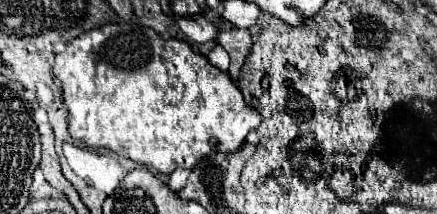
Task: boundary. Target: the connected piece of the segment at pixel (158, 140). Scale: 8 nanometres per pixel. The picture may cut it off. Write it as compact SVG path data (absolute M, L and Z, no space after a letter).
M103 24L99 28L93 28L89 32L83 32L81 36L77 36L75 40L71 40L65 48L65 52L61 54L55 54L55 64L53 64L53 74L61 80L61 86L63 86L63 98L65 98L65 106L69 110L69 134L75 142L79 142L81 146L85 148L105 148L105 150L111 150L119 156L125 156L129 160L135 160L139 164L147 164L147 166L153 166L157 168L159 172L163 174L171 174L175 168L193 168L193 164L201 158L201 156L207 156L211 150L219 150L219 152L235 152L243 142L245 142L245 136L255 130L259 124L261 124L261 114L247 106L245 100L243 100L243 94L241 90L237 88L237 84L229 78L227 72L221 72L217 70L215 66L209 64L209 60L195 52L189 42L183 42L183 40L177 40L177 38L161 38L157 32L153 32L151 28L135 28L131 24Z

